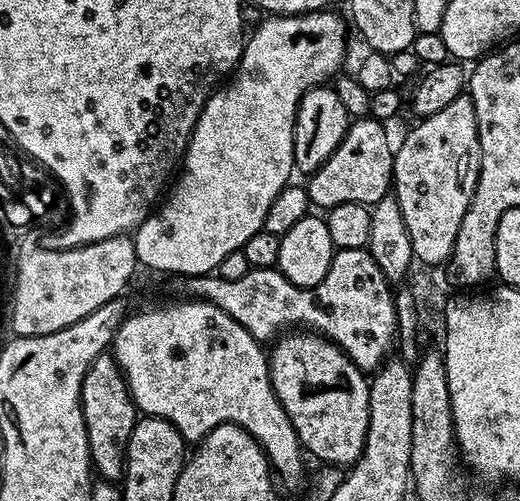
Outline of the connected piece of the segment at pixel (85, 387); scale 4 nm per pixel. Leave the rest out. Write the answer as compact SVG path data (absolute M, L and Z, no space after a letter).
M101 354L90 366L82 382L80 405L95 471L107 481L119 481L124 475L124 454L128 450L128 439L138 419L138 409L132 403L123 372L111 355Z

